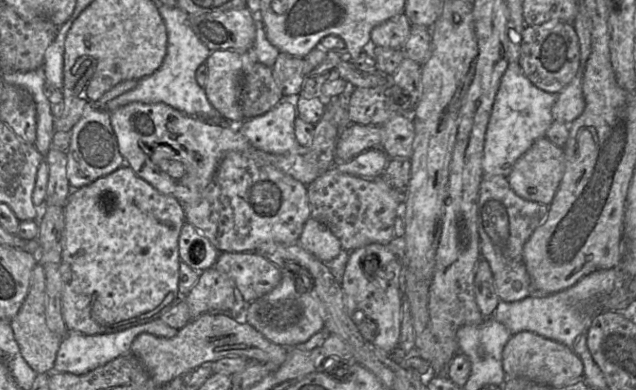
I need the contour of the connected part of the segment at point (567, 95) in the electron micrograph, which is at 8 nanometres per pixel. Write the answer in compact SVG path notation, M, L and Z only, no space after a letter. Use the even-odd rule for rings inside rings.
M579 71L572 81L558 94L552 107L554 120L571 124L582 114L585 108L585 99L582 90L584 71Z

